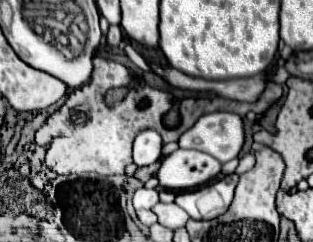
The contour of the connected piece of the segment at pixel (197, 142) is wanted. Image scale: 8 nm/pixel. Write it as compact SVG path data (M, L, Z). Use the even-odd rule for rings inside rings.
M217 111L203 115L191 129L181 135L183 149L197 149L213 155L221 163L239 155L245 143L243 119L237 113Z

